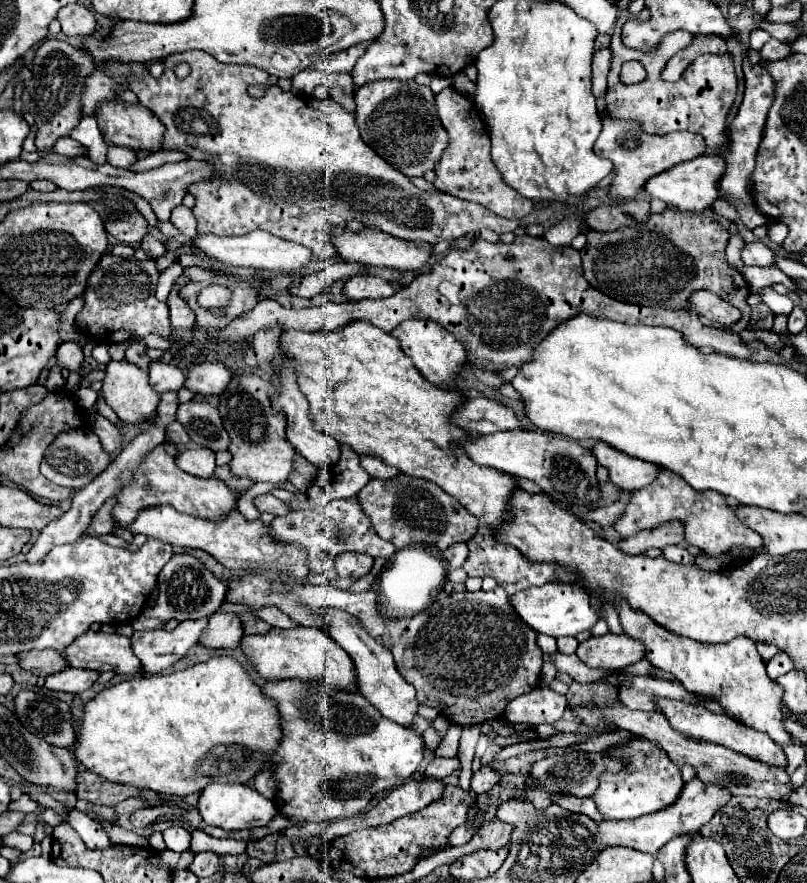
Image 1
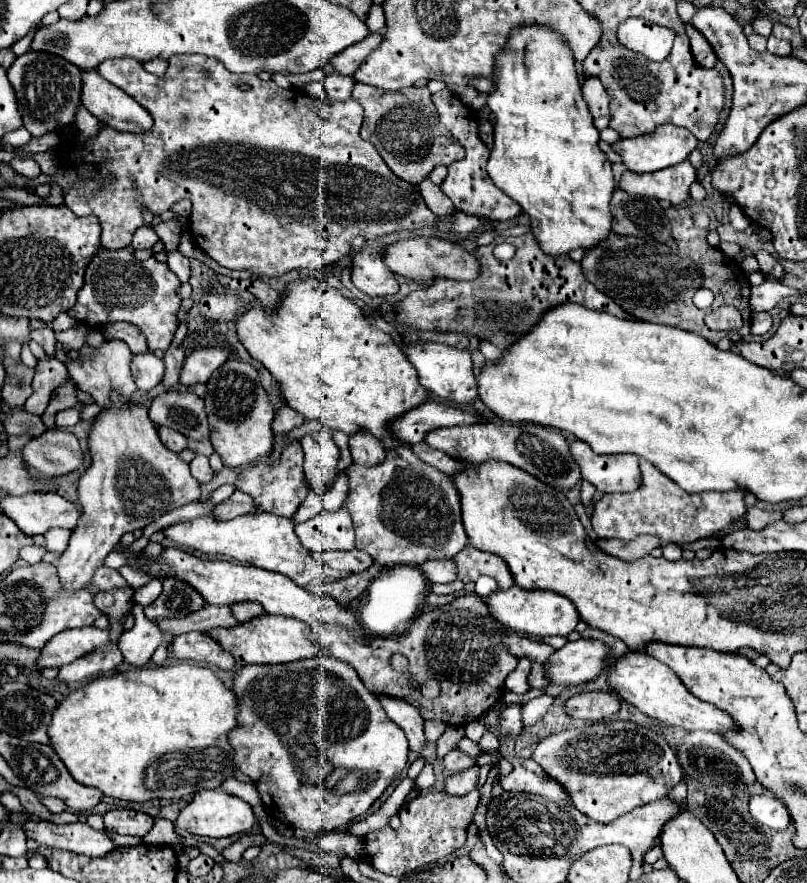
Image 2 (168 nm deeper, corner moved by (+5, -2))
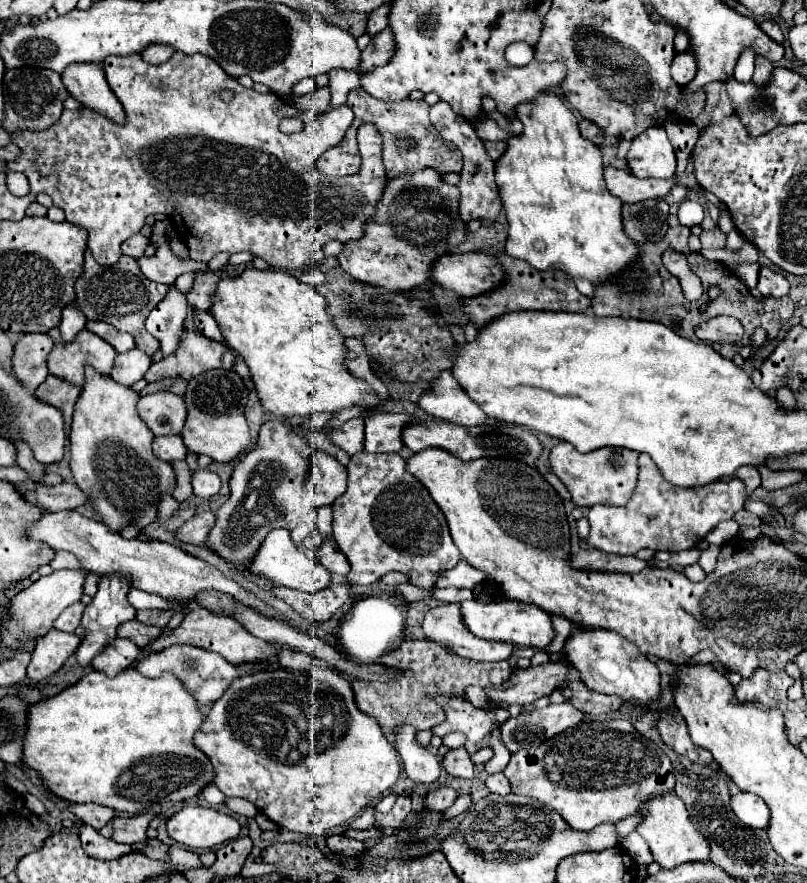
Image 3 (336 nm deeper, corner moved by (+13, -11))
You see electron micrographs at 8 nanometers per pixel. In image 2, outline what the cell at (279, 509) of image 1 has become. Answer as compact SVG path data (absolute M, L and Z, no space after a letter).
M234 491L232 497L228 497L226 501L214 505L212 509L212 517L224 521L224 519L234 519L240 515L246 515L254 509L254 501L250 499L250 495L242 493L242 491Z

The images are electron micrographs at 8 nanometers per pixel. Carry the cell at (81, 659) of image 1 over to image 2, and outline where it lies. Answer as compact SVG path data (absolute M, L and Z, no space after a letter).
M94 625L90 627L82 627L82 629L66 629L58 635L54 635L54 639L50 639L50 643L46 643L46 647L40 651L36 669L48 669L48 667L62 667L68 665L72 661L76 661L78 657L108 645L108 631L106 629L98 629Z

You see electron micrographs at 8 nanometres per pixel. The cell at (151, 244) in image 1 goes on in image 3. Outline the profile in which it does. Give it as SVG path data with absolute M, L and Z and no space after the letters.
M134 234L134 236L130 236L128 240L122 242L122 252L128 254L128 256L132 256L132 258L140 258L144 254L144 250L146 250L148 244L150 244L150 240L146 236Z

